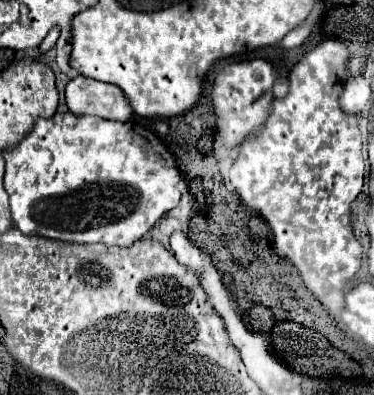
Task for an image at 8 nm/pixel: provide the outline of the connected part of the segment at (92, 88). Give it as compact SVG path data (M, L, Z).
M83 75L67 83L65 99L73 115L97 115L115 121L131 121L135 115L129 99L117 85Z

